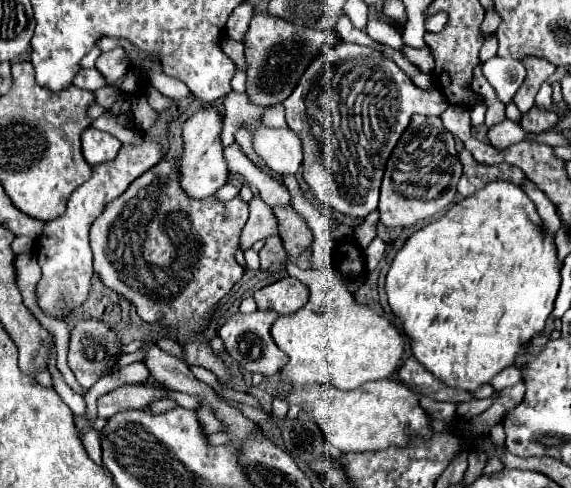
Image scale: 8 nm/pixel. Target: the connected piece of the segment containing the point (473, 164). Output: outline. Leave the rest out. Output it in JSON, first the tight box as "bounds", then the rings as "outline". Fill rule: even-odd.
{"bounds":[459,149,525,197],"outline":[[[465,149],[459,153],[459,159],[463,163],[463,175],[461,175],[461,181],[459,181],[459,195],[463,197],[469,197],[473,195],[475,191],[483,189],[491,179],[489,177],[501,177],[501,179],[509,179],[511,183],[523,187],[525,183],[525,173],[519,169],[519,167],[513,167],[513,165],[483,165],[479,161],[473,159],[473,155]]]}

